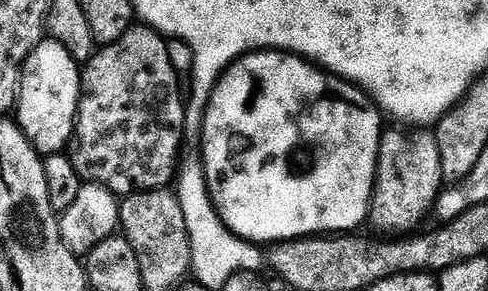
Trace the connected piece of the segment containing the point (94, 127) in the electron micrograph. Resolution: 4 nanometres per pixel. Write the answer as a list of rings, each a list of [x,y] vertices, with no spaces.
[[[134,26],[126,30],[118,42],[101,47],[83,67],[80,109],[76,112],[76,131],[70,145],[72,165],[78,170],[81,181],[108,187],[120,198],[135,192],[168,188],[173,183],[177,175],[176,155],[180,152],[180,140],[182,144],[185,139],[186,96],[180,93],[180,76],[176,73],[168,44],[169,41],[155,28]]]

